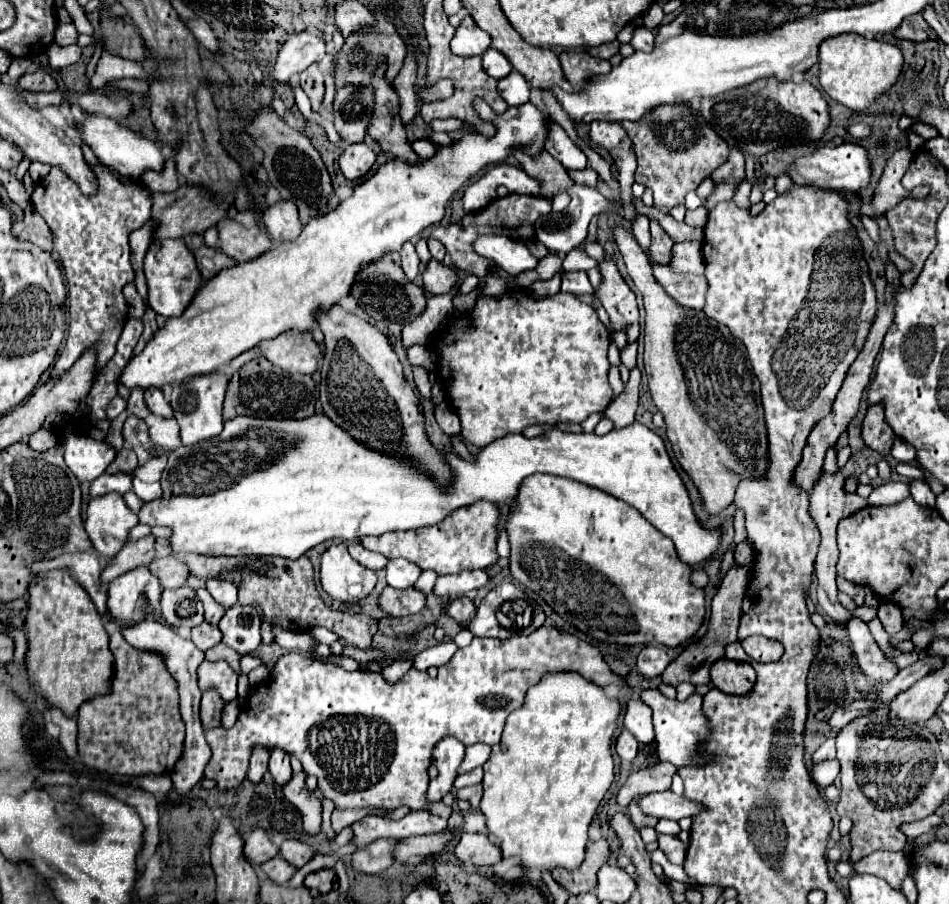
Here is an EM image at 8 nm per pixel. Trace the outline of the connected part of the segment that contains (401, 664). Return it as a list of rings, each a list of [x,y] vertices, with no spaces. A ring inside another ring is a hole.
[[[395,661],[395,663],[387,665],[387,667],[381,671],[381,675],[383,675],[383,679],[385,679],[387,683],[397,683],[411,667],[413,667],[411,661]]]

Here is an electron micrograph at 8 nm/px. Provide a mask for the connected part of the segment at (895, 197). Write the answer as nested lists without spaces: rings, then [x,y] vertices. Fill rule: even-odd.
[[[901,147],[891,155],[891,159],[887,161],[885,171],[873,191],[871,203],[865,203],[861,209],[863,215],[877,219],[877,217],[885,215],[889,209],[893,209],[903,197],[923,199],[927,196],[929,187],[919,186],[911,192],[903,189],[903,185],[901,185],[901,177],[905,175],[911,157],[913,157],[913,153],[909,147]]]

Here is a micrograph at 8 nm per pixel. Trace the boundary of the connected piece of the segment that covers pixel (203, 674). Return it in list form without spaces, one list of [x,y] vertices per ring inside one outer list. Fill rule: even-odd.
[[[203,661],[199,665],[199,687],[201,691],[215,685],[215,689],[219,689],[221,697],[225,701],[231,701],[237,697],[237,683],[238,674],[229,669],[229,663],[227,661]]]

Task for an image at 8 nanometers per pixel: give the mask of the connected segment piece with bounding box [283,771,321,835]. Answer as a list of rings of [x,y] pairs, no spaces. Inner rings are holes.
[[[305,771],[293,773],[293,777],[283,785],[287,801],[291,801],[303,815],[303,829],[311,835],[321,831],[321,801],[305,787]]]

